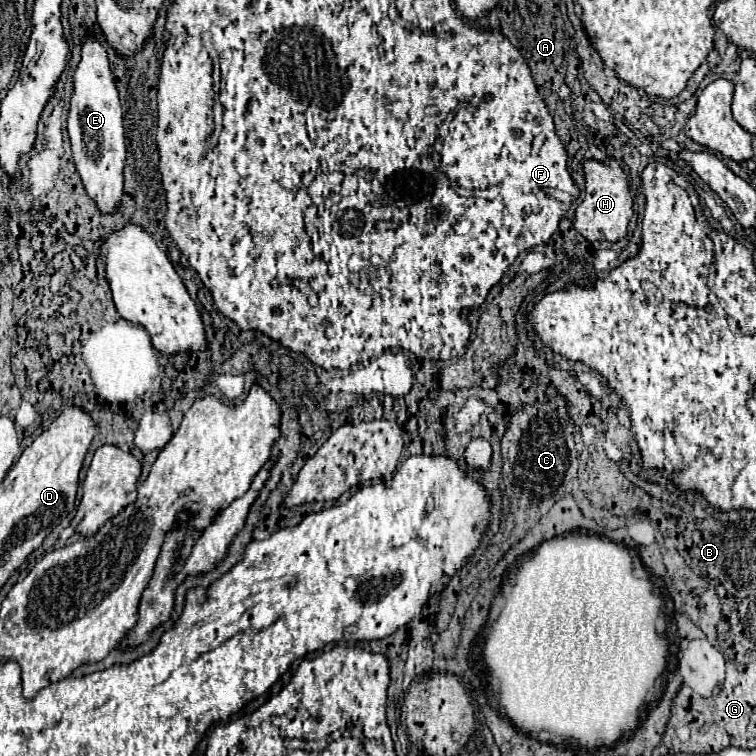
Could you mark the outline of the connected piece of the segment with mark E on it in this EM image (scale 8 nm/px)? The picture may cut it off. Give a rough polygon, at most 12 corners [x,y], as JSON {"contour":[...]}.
{"contour":[[84,39],[68,135],[100,213],[124,193],[126,137],[104,47]]}

